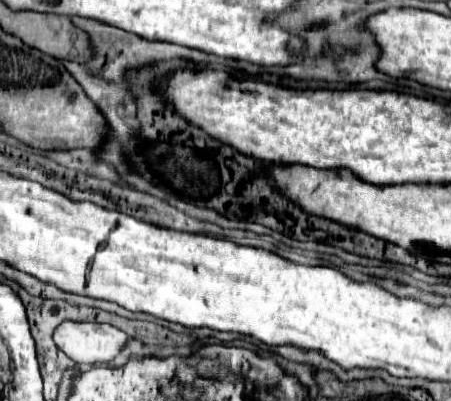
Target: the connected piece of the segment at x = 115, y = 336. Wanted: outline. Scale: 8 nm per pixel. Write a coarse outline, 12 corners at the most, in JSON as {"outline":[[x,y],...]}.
{"outline":[[65,322],[53,340],[77,364],[109,364],[131,336]]}

